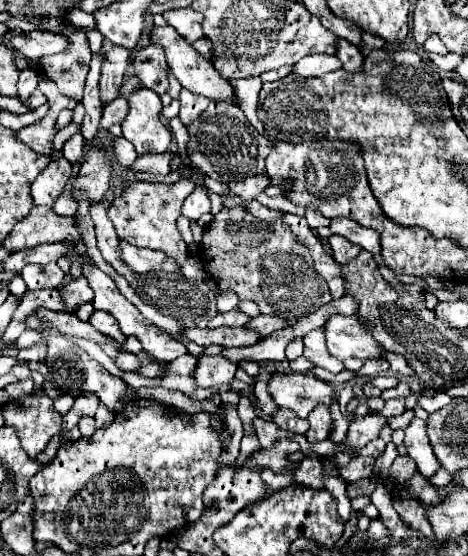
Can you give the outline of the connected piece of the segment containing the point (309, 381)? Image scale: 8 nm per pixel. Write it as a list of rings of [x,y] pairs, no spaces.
[[[274,374],[268,392],[276,406],[288,408],[302,418],[308,418],[316,406],[330,408],[332,402],[336,402],[334,388],[312,374]]]

